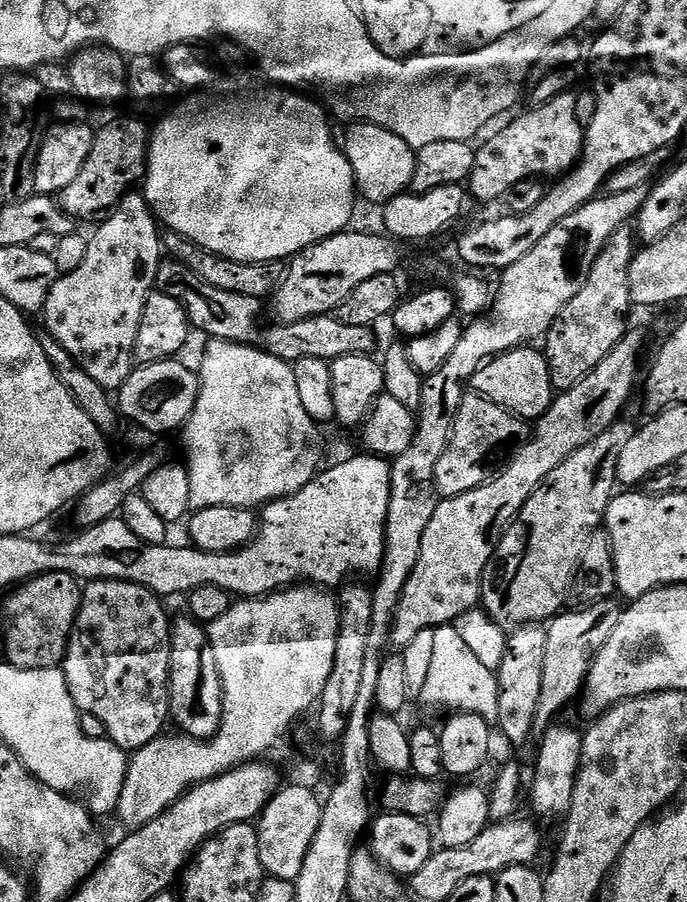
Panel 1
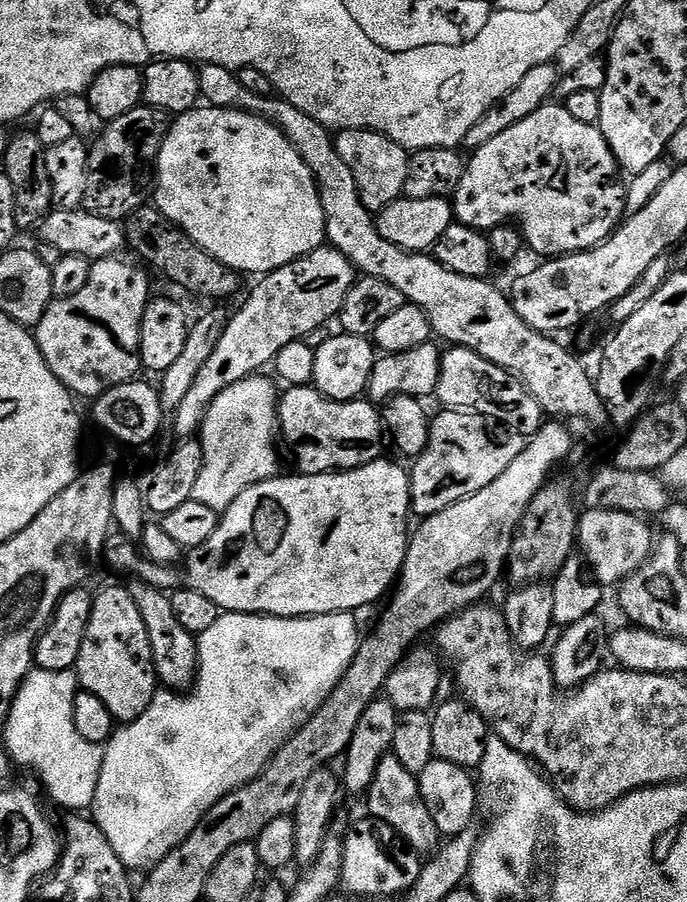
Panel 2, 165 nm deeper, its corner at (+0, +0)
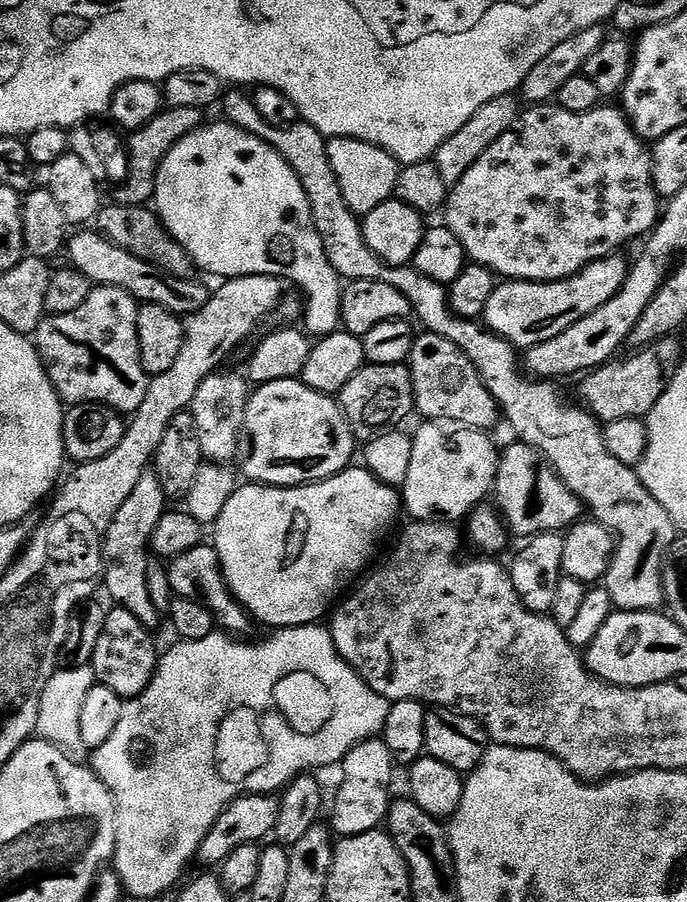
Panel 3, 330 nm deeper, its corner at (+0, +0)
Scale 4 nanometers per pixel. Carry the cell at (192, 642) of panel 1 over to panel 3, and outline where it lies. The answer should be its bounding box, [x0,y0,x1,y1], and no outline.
[102,470,166,630]

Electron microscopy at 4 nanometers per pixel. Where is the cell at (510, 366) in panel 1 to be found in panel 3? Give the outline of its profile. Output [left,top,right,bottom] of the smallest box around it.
[406,331,502,430]

